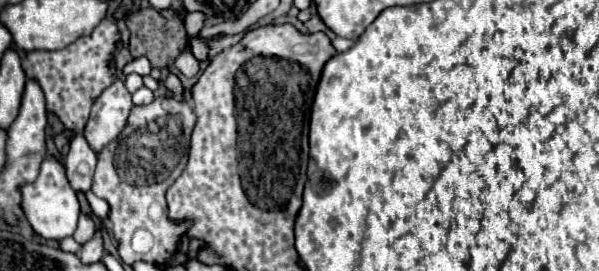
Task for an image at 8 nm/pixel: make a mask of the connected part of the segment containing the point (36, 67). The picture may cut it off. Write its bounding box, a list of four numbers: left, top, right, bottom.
[23,17,121,133]

